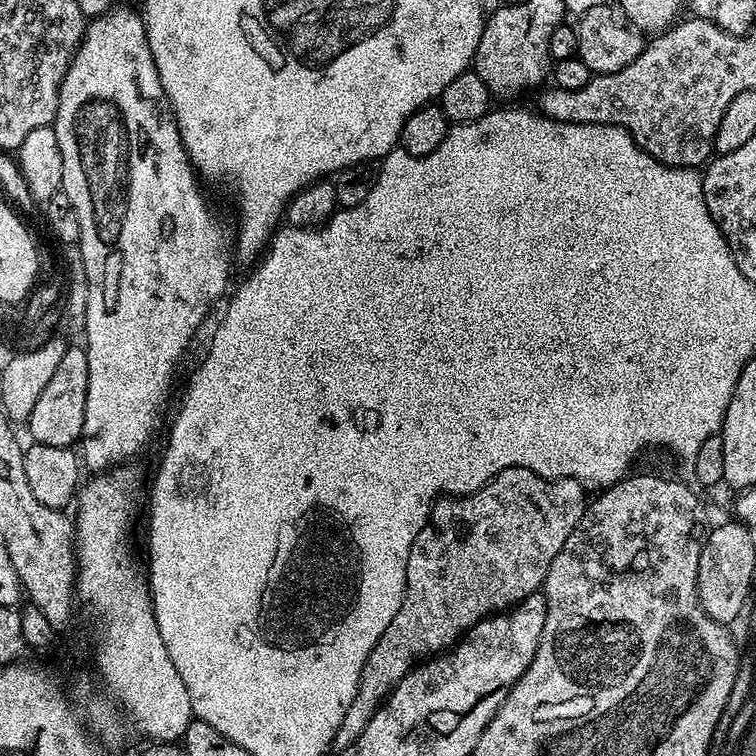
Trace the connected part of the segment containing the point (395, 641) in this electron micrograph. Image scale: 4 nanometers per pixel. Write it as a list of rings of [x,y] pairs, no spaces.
[[[507,468],[477,492],[441,498],[433,504],[427,526],[412,543],[402,606],[394,614],[394,622],[386,626],[382,638],[378,638],[370,658],[366,658],[366,666],[362,666],[358,694],[354,694],[354,702],[350,702],[350,710],[346,710],[346,718],[342,718],[342,726],[336,731],[337,749],[350,747],[398,682],[417,664],[451,648],[480,620],[511,609],[513,604],[521,604],[526,597],[541,591],[550,562],[566,546],[566,538],[574,534],[574,526],[582,518],[586,507],[584,495],[584,485],[576,480],[547,480],[525,468]]]

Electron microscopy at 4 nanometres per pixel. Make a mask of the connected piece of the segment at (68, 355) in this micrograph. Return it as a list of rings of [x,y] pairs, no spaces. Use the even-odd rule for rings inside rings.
[[[65,347],[62,362],[58,362],[58,370],[50,377],[50,383],[43,388],[26,428],[37,444],[46,446],[62,446],[72,448],[82,437],[82,422],[86,418],[86,386],[90,382],[90,366],[86,362],[84,348]]]

